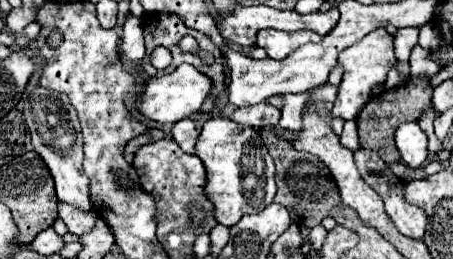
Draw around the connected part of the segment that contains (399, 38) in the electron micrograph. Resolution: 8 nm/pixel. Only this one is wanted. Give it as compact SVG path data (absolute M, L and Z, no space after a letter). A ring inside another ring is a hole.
M404 27L398 29L394 35L394 49L398 61L408 61L412 47L418 43L418 29L416 27Z

